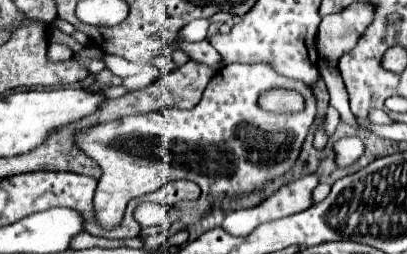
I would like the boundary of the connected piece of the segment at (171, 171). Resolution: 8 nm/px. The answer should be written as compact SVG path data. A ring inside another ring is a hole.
M261 62L231 64L219 70L193 110L163 108L81 130L75 134L75 146L103 170L93 198L95 218L99 226L111 230L121 224L131 198L155 192L173 180L191 180L203 190L201 202L205 218L219 202L247 198L251 192L263 190L271 180L289 172L301 154L301 146L315 118L317 100L313 90L275 74L271 66L263 66ZM275 86L301 92L305 96L305 110L285 114L285 130L275 128L273 132L263 132L263 128L269 126L271 114L257 108L257 96Z

